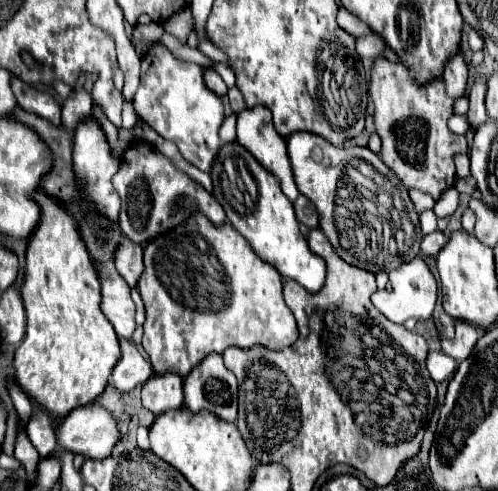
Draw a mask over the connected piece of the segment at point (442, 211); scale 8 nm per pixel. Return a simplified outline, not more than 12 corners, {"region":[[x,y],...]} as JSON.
{"region":[[451,187],[436,202],[437,217],[456,211],[459,193]]}

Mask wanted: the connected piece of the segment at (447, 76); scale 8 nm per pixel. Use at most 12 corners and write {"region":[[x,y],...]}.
{"region":[[460,51],[446,63],[448,97],[464,95],[468,69]]}

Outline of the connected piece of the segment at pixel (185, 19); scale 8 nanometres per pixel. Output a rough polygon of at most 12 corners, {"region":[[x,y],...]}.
{"region":[[190,5],[164,23],[166,33],[186,43],[194,19]]}

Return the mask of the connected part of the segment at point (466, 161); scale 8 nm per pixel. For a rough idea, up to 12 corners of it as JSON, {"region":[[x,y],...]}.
{"region":[[468,155],[454,157],[456,175],[470,175],[470,157]]}

